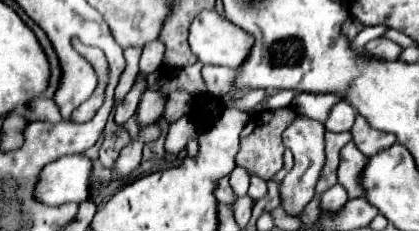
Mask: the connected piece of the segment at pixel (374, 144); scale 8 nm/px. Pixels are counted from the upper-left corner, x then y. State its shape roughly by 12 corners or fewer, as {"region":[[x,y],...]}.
{"region":[[361,114],[351,128],[353,142],[365,156],[385,150],[395,134],[371,128]]}

